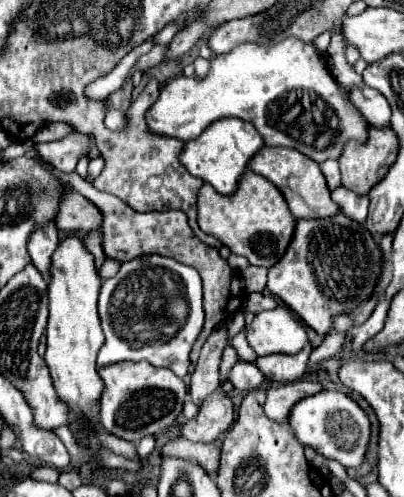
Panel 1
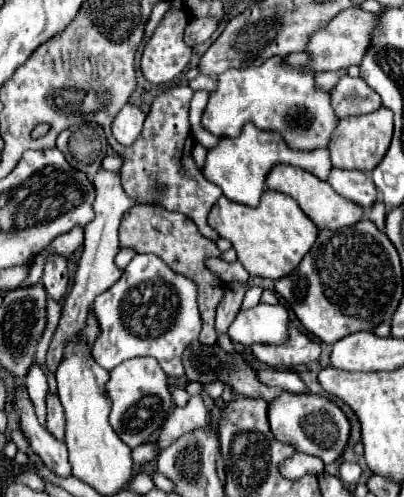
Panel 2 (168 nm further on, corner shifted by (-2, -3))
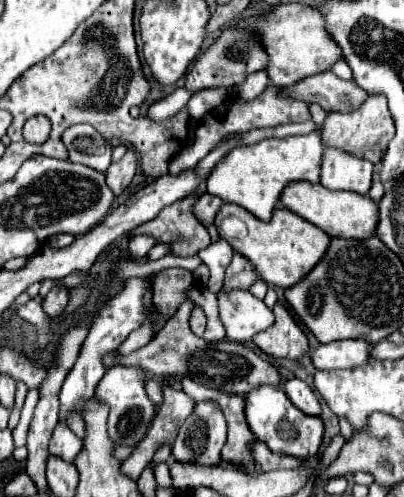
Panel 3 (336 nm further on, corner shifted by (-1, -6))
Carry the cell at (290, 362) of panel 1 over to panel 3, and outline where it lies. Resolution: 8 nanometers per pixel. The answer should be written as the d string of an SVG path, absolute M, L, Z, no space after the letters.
M277 303L273 307L273 313L275 327L269 327L267 331L255 335L253 343L269 357L299 361L303 355L309 353L307 335L301 331L301 327L295 323L295 319L283 305Z

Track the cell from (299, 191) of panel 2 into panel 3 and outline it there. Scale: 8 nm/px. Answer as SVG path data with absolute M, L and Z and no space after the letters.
M307 181L289 183L281 193L281 205L289 211L301 215L303 219L311 221L319 229L323 229L329 237L343 237L343 239L367 239L375 233L377 225L377 205L369 197L347 193L347 191L331 191L325 189L321 183L313 185Z

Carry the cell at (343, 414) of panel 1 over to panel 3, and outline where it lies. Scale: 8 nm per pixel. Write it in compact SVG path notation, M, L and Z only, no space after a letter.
M259 387L247 395L247 423L251 431L255 431L257 439L263 441L271 451L279 451L285 455L295 455L299 459L315 457L323 443L325 425L317 415L307 415L299 411L291 399L287 399L281 387Z

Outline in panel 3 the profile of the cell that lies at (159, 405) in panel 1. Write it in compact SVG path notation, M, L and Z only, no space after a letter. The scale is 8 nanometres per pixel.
M117 365L107 369L107 373L103 375L103 379L99 381L95 393L101 401L109 403L109 437L117 443L117 445L129 445L135 447L147 433L153 417L155 417L155 403L147 397L145 393L145 381L147 381L147 373L141 367L125 367L125 365Z

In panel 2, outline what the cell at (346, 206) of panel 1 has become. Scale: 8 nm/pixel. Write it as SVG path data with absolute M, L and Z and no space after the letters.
M332 168L326 180L340 196L368 208L376 202L376 186L372 184L370 174L356 172L356 170L340 170Z

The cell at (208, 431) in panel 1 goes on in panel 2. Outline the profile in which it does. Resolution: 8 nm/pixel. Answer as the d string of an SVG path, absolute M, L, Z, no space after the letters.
M192 396L186 402L186 406L182 408L174 406L168 420L160 428L160 438L156 440L156 448L162 450L170 446L176 438L192 432L194 428L208 428L208 422L210 422L210 414L204 408L204 402L200 400L200 396Z

